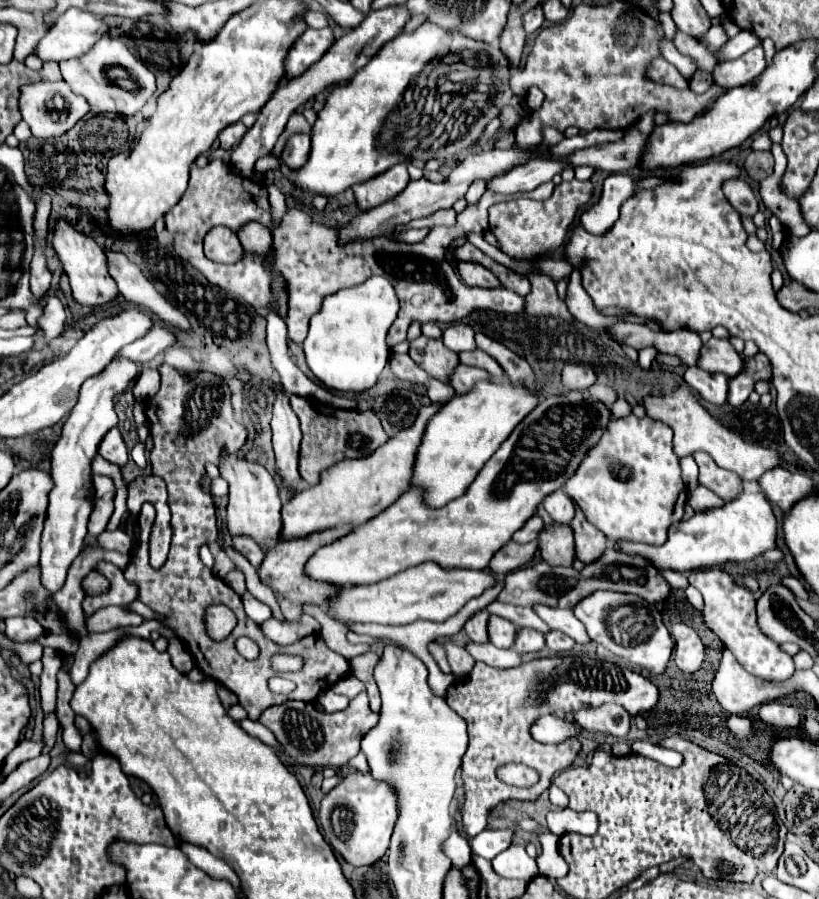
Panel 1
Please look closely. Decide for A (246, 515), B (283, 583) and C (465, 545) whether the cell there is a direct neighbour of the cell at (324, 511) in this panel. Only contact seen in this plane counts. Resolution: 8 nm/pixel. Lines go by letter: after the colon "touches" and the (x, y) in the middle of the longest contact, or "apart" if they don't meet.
A: touches (280, 519)
B: touches (324, 530)
C: touches (382, 510)

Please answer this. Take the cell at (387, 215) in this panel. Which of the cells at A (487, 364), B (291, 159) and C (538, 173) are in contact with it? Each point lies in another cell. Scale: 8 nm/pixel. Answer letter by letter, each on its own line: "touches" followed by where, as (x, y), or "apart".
A: apart
B: apart
C: touches (521, 163)

